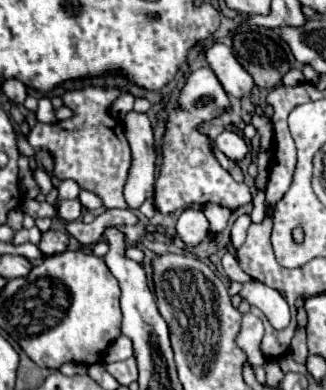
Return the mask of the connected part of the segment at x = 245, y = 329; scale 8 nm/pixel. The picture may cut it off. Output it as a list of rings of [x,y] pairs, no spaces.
[[[246,312],[242,318],[242,330],[238,334],[238,346],[248,354],[248,360],[252,366],[262,366],[266,358],[260,352],[260,342],[264,336],[264,324],[258,316]]]

